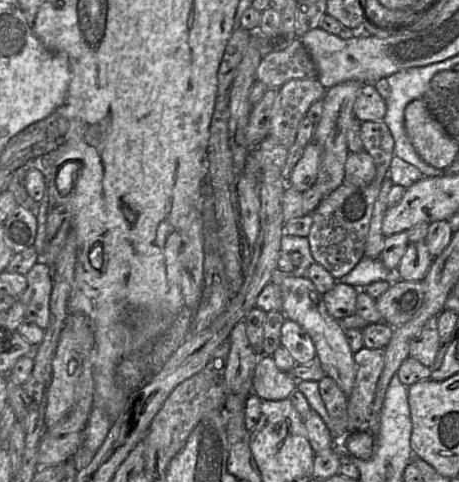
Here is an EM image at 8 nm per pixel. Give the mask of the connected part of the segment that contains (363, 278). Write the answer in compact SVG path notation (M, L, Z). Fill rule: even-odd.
M363 257L357 265L338 282L354 286L362 290L367 285L376 281L388 281L390 283L397 280L394 272L388 270L378 259Z

